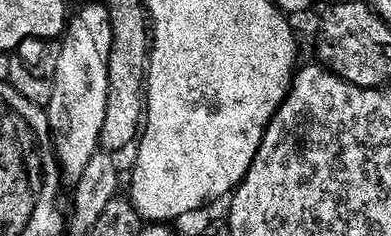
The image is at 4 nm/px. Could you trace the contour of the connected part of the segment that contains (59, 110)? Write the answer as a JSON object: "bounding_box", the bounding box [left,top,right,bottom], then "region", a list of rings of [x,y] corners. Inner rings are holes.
{"bounding_box":[48,19,110,186],"region":[[[71,19],[61,41],[60,66],[56,66],[56,86],[52,90],[52,102],[48,105],[50,133],[54,136],[54,151],[58,153],[58,163],[65,183],[76,186],[88,167],[88,162],[100,150],[104,114],[108,114],[108,66],[110,57],[107,49],[98,45],[98,36],[82,20]]]}

